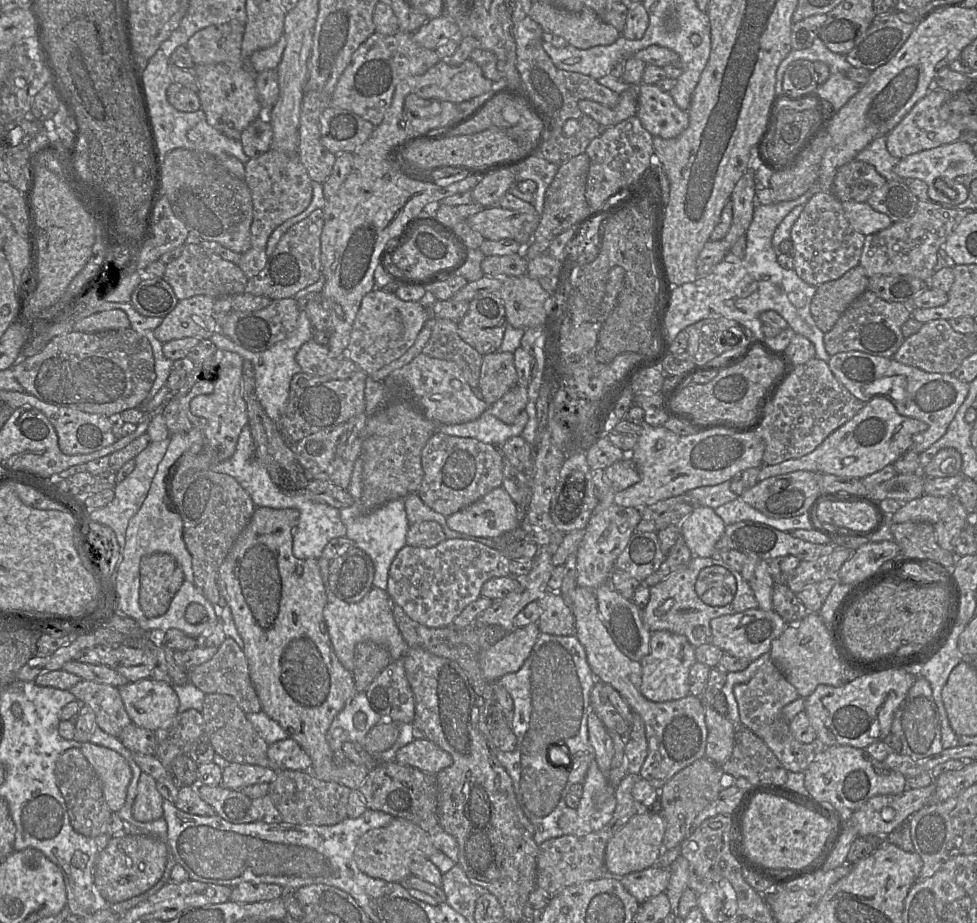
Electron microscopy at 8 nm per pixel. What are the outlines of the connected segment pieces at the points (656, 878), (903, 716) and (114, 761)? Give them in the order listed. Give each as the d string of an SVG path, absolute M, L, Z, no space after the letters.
M657 865L620 877L622 885L639 903L665 893L669 879L669 868L661 868Z
M917 676L906 697L895 711L891 734L898 737L902 743L899 754L912 759L926 758L942 752L940 716L932 697L931 686L924 677Z
M90 741L81 745L81 752L94 769L109 809L117 813L125 804L132 771L118 752Z

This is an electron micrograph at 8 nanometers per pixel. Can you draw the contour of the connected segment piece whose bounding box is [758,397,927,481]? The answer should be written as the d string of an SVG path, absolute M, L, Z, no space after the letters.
M873 397L852 419L832 432L811 453L776 465L763 465L758 474L758 481L796 471L863 479L893 464L912 447L913 436L926 429L926 423L900 415L888 399Z

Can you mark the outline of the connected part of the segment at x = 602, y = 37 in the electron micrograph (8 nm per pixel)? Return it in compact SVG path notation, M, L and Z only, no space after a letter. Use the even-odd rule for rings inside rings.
M533 2L529 16L541 26L543 32L560 36L579 49L610 45L622 34L602 21L590 8L573 12L545 2Z

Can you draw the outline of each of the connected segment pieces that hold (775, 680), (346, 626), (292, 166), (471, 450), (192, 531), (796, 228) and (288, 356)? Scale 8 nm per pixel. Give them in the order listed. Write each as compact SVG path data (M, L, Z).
M771 659L763 663L747 683L735 685L733 692L741 724L764 741L787 771L803 773L813 759L827 747L817 738L804 744L791 735L789 723L781 717L781 710L799 695Z
M320 557L318 566L327 590L327 603L323 610L323 617L334 652L341 664L352 673L354 669L354 649L360 642L373 642L382 646L389 652L392 661L403 658L409 646L395 623L391 608L391 598L387 590L373 586L360 601L355 603L344 602L329 590L328 574L330 561Z
M269 149L261 156L247 161L245 164L245 182L250 189L253 204L253 220L250 227L251 247L241 255L238 266L247 278L253 278L265 267L268 261L266 246L271 233L286 220L300 214L309 206L312 199L312 180L298 158L298 150L297 156L288 156L284 152Z
M436 432L422 450L421 464L424 476L418 494L428 507L446 517L473 504L503 484L501 450L475 438Z
M187 451L169 468L166 480L169 481L170 488L166 496L183 520L183 539L192 557L194 584L213 605L217 605L220 600L219 568L250 522L256 506L250 495L232 476L195 469L196 456Z
M818 192L804 205L791 229L794 270L804 282L819 286L837 280L860 264L865 236L854 230L844 215L842 203L832 193Z
M305 299L298 300L299 317L296 329L284 340L279 341L271 348L262 352L252 352L234 343L220 331L216 331L210 337L211 342L222 351L238 353L243 360L250 361L255 369L256 395L268 417L278 426L278 422L284 414L288 399L290 383L294 375L302 372L296 361L296 354L301 346L311 339L313 326L305 313Z

